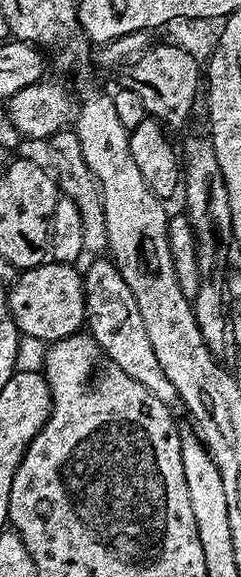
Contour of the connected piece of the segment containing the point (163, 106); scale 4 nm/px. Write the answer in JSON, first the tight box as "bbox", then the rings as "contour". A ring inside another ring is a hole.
{"bbox":[121,43,204,130],"contour":[[[167,43],[147,48],[146,52],[138,54],[137,57],[125,62],[121,66],[122,82],[121,88],[140,95],[144,102],[147,114],[158,118],[171,130],[178,129],[190,117],[194,109],[194,100],[198,97],[198,84],[203,84],[204,73],[198,70],[200,61],[197,57],[181,50],[180,47]]]}

